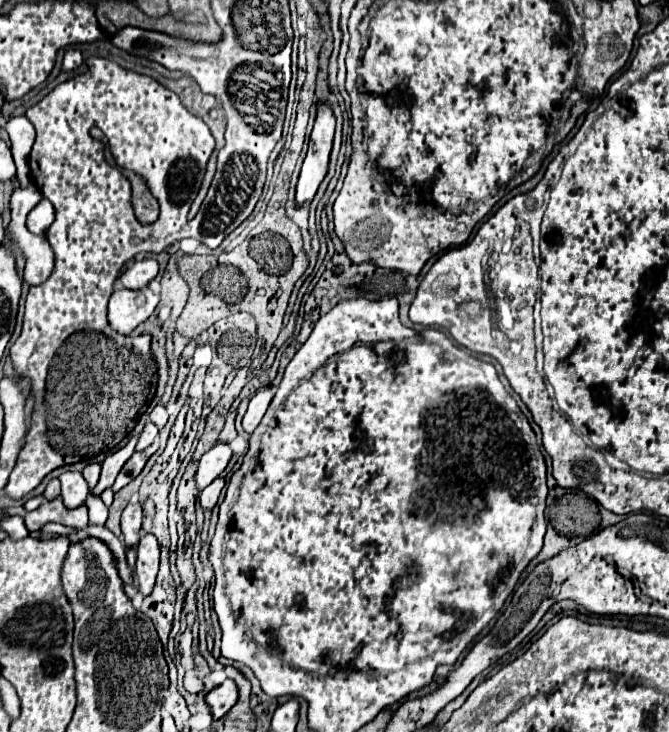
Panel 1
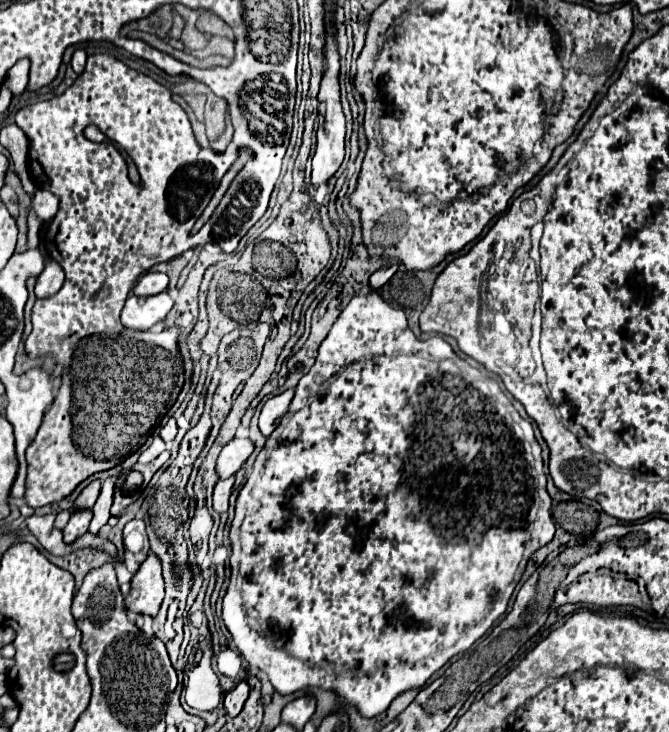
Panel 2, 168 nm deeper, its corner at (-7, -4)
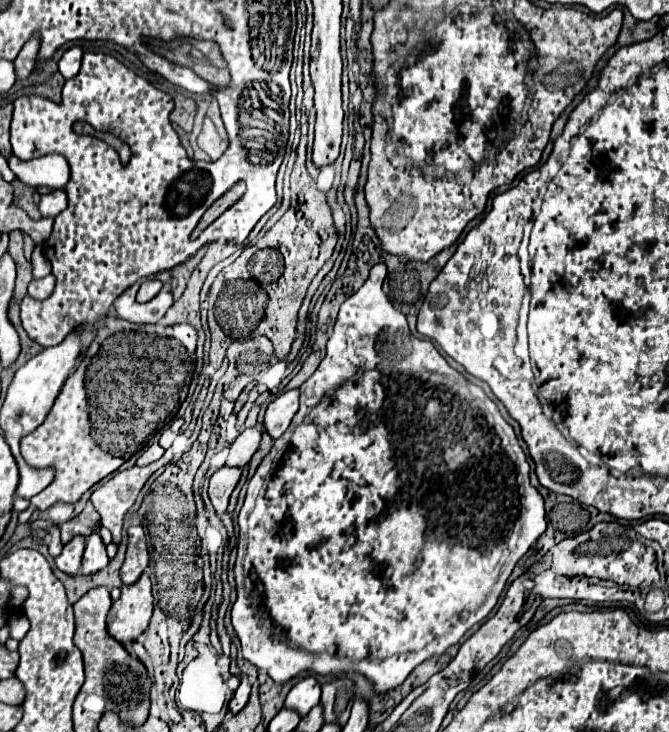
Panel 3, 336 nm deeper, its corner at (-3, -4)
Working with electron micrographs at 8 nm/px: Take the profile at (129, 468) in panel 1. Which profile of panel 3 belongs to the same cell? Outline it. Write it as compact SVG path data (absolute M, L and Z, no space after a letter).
M166 450L160 460L152 462L148 466L142 466L142 468L132 466L128 470L112 474L112 478L108 478L102 486L98 486L92 492L90 500L102 518L102 526L112 532L112 538L116 544L120 542L120 534L122 534L122 520L124 520L126 512L130 510L130 506L134 504L144 482L158 468L170 464L170 460L172 460L172 450Z

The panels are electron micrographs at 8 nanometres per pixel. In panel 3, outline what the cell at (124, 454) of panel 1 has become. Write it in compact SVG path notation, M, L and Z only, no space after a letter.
M100 524L96 528L96 532L92 532L86 540L86 550L84 550L84 558L82 558L82 574L86 574L86 576L102 570L108 564L106 546L104 546L98 530L100 530Z

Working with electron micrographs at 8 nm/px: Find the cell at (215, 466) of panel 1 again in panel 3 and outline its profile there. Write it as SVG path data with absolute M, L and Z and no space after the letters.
M246 428L242 434L238 434L238 438L230 444L226 466L246 466L260 444L260 436L262 434L258 428Z

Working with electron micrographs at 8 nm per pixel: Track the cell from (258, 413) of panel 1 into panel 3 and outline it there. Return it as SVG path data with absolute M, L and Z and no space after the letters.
M288 390L268 404L264 414L264 428L272 438L280 438L290 426L290 420L298 410L298 394L298 390Z

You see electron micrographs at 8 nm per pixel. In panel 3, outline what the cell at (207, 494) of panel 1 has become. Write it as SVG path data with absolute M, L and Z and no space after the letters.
M220 468L218 472L212 474L210 478L210 488L208 488L208 494L210 494L210 500L212 500L212 506L216 510L216 514L224 514L226 512L226 506L228 506L228 498L234 490L234 486L238 484L240 480L240 468Z

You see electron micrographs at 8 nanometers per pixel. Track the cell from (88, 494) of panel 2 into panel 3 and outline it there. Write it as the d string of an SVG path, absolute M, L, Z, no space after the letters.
M88 500L88 504L86 504L86 508L78 514L78 516L74 516L70 522L64 522L62 526L60 526L60 532L62 532L62 542L66 544L72 536L76 536L76 534L82 534L82 536L88 536L90 532L92 532L92 528L96 526L96 522L100 520L100 516L98 516L98 512L94 510L94 506L92 506L92 502Z

